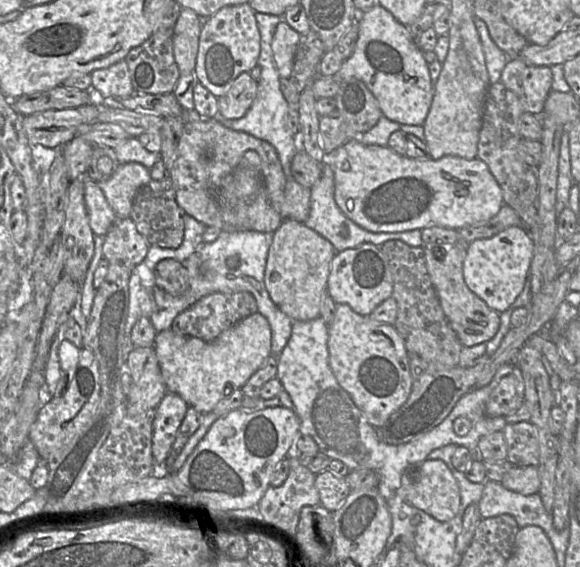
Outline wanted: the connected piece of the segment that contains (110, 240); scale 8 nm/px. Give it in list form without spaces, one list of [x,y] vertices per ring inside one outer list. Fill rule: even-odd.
[[[117,218],[102,237],[103,259],[109,264],[138,265],[146,257],[150,243],[139,233],[129,218]]]

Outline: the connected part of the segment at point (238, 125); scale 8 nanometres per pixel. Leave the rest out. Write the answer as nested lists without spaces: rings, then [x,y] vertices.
[[[255,12],[258,28],[260,31],[260,55],[258,65],[261,68],[260,80],[258,82],[258,91],[255,100],[253,101],[250,109],[247,113],[238,119],[226,119],[221,115],[217,115],[214,119],[221,122],[224,126],[249,133],[256,138],[265,140],[270,143],[277,151],[278,157],[281,161],[284,173],[287,178],[294,178],[291,174],[291,163],[300,150],[300,144],[298,143],[297,134],[293,135],[291,130],[286,125],[286,116],[289,109],[289,104],[285,99],[280,88],[280,75],[277,70],[277,66],[273,56],[273,50],[271,43],[276,30],[277,25],[281,21],[285,21],[283,16],[276,16],[271,14],[265,14]]]

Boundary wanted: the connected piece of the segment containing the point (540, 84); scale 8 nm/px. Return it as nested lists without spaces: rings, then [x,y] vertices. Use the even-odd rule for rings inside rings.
[[[514,56],[505,65],[501,82],[518,96],[524,112],[540,117],[553,90],[554,70],[549,66],[529,65],[519,56]]]

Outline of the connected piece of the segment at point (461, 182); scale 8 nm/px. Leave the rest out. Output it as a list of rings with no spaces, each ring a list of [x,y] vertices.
[[[352,140],[325,154],[323,164],[327,164],[334,173],[334,199],[340,210],[370,232],[405,232],[434,226],[458,230],[490,220],[505,204],[497,180],[487,164],[477,158],[413,159],[397,154],[389,146],[365,145]]]

